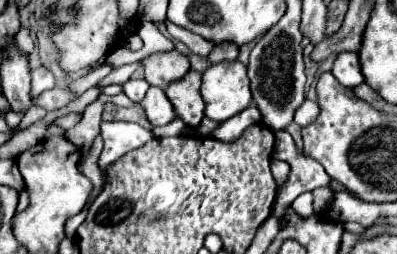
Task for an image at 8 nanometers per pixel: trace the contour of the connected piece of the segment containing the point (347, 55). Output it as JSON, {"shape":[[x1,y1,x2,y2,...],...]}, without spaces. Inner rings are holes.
{"shape":[[342,52,338,54,332,74,340,80,342,86,346,88,356,88,364,82,364,74,360,70,360,56,354,52]]}

